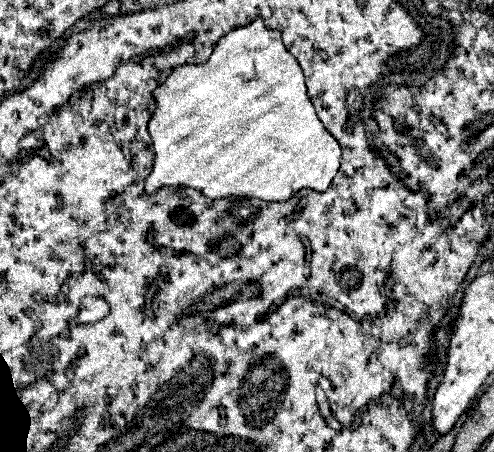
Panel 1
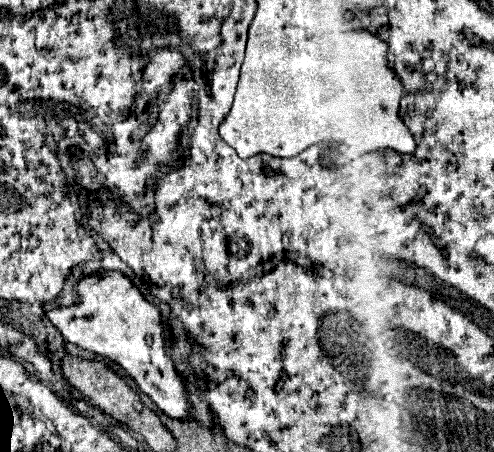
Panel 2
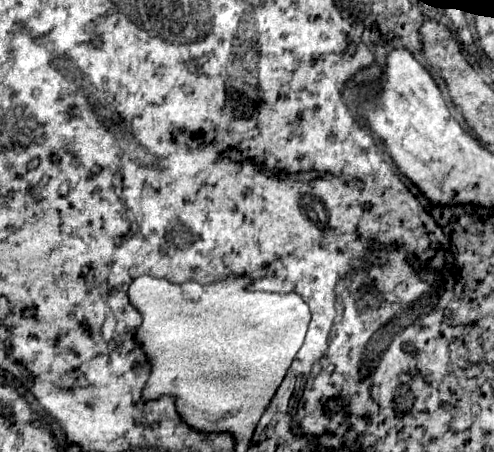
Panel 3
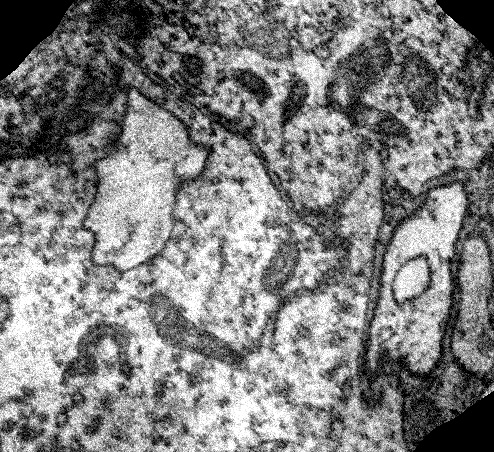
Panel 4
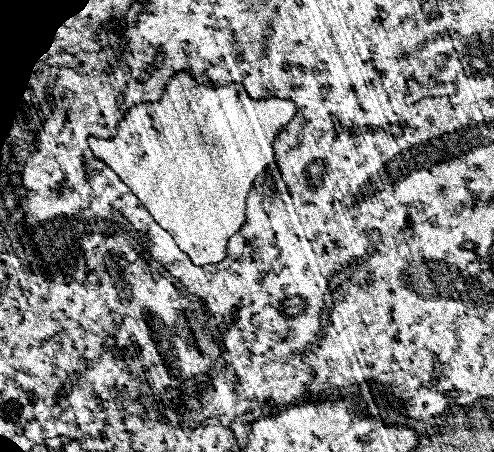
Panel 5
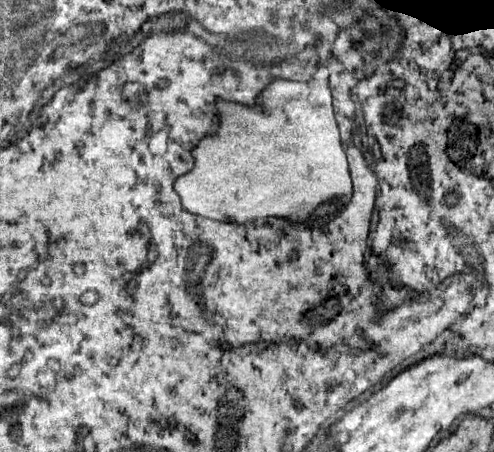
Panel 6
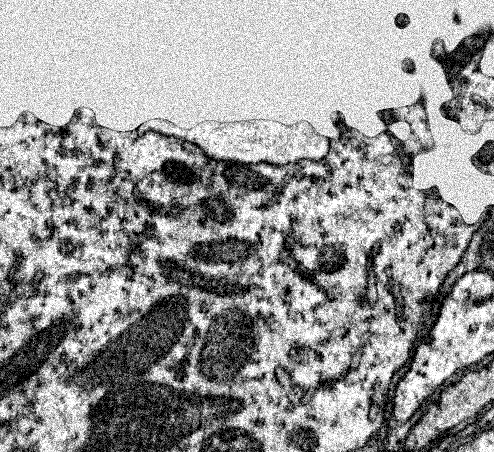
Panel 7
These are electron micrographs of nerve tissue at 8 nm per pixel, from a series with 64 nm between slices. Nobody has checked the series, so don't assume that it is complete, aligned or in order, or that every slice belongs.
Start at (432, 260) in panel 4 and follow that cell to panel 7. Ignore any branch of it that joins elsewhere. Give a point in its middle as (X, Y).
(473, 323)

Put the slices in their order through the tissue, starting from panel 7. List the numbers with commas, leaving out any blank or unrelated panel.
7, 1, 2, 5, 3, 6, 4

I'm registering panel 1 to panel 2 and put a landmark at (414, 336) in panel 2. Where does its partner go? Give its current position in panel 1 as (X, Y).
(182, 380)

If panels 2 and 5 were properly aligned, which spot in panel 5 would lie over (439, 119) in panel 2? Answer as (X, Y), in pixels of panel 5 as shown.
(281, 63)

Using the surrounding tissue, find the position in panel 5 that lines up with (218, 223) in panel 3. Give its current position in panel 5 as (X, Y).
(320, 208)

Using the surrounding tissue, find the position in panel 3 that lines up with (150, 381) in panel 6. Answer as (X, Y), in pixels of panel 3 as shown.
(155, 96)

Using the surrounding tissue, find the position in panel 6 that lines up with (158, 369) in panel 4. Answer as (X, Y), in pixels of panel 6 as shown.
(152, 306)

